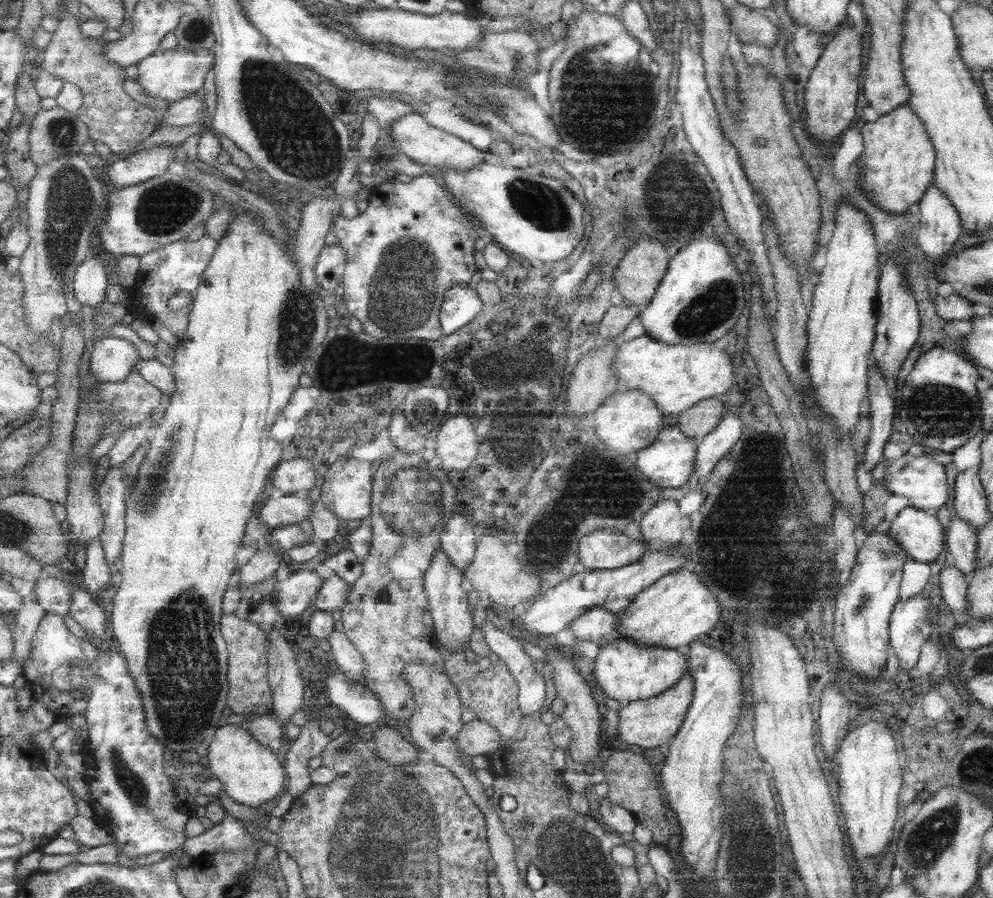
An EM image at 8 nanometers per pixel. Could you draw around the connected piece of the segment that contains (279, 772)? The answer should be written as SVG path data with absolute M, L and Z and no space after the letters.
M244 725L220 726L214 740L209 743L207 755L213 779L221 781L225 792L244 806L259 808L278 798L289 782L287 768L284 768L280 756L274 749L262 744Z

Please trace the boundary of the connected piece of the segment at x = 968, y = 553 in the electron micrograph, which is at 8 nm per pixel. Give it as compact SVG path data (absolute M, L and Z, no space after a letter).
M958 515L945 519L946 565L962 571L970 580L976 568L977 530Z

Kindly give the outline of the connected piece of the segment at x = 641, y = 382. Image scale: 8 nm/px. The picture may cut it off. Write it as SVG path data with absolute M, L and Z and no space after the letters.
M645 334L618 347L612 369L617 380L623 382L628 390L639 390L652 398L663 416L679 415L701 400L720 397L733 386L732 359L724 349L716 348L714 343L700 343L690 347L682 344L666 345Z

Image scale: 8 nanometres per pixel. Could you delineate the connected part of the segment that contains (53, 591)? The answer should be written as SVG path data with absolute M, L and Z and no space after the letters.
M50 576L35 582L34 594L38 602L46 607L47 614L70 616L76 582Z

